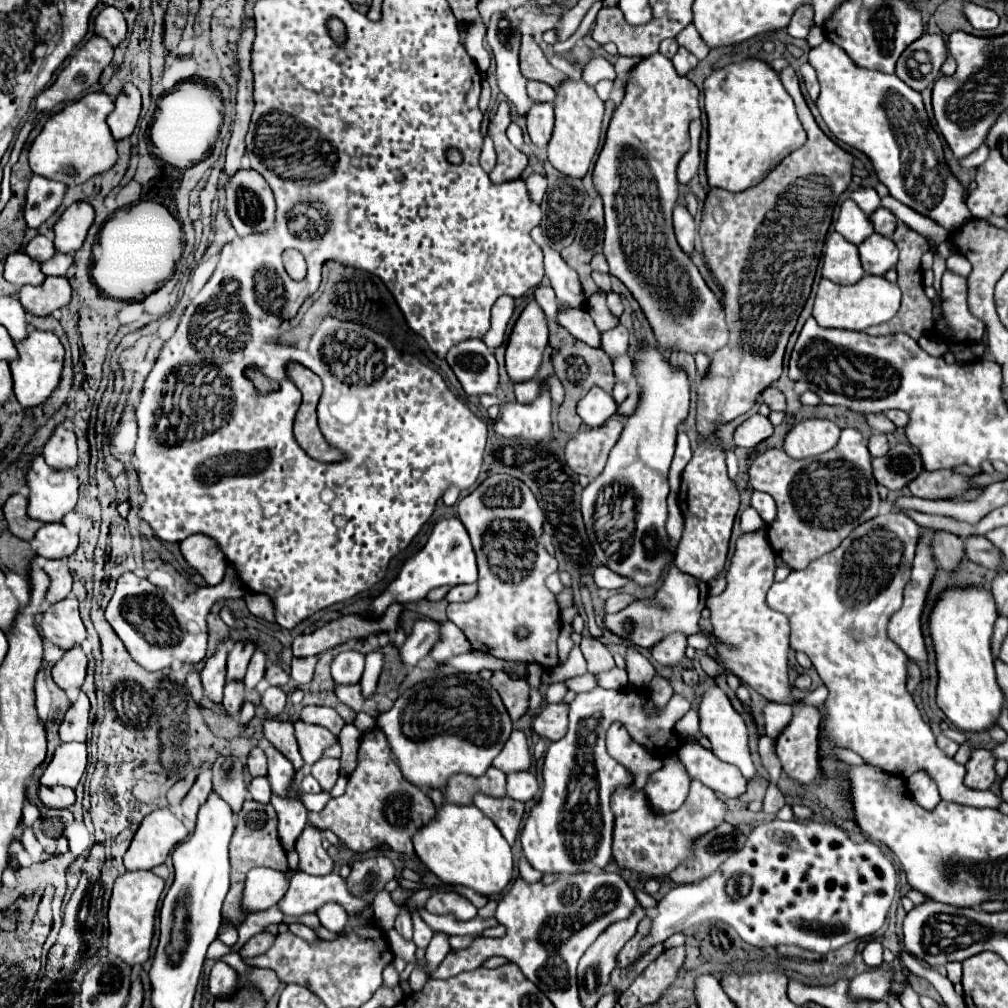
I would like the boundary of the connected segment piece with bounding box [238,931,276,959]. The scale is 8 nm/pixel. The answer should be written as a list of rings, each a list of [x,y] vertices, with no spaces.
[[[262,931],[262,933],[254,935],[252,939],[248,939],[238,953],[240,953],[242,959],[254,959],[254,957],[266,953],[266,951],[272,947],[274,939],[276,939],[276,935],[270,935],[270,937],[268,937],[268,933]]]

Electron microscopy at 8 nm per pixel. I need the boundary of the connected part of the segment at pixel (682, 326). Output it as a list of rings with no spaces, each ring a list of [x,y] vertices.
[[[662,53],[642,59],[628,73],[624,99],[614,109],[606,141],[594,165],[594,187],[604,201],[604,255],[610,265],[610,275],[618,277],[638,301],[658,345],[662,349],[678,349],[692,355],[698,351],[712,355],[730,339],[724,307],[710,291],[692,259],[680,249],[672,229],[672,209],[678,199],[676,169],[684,153],[690,149],[690,121],[700,117],[698,93],[698,87],[688,77],[678,75],[672,61]]]

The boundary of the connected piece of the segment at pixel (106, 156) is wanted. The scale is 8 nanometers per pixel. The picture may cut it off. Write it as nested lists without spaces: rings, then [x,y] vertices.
[[[88,93],[80,101],[68,103],[62,111],[54,113],[30,145],[28,159],[32,171],[66,185],[84,183],[90,177],[108,171],[118,159],[116,141],[106,125],[106,117],[112,109],[114,101],[106,93]]]

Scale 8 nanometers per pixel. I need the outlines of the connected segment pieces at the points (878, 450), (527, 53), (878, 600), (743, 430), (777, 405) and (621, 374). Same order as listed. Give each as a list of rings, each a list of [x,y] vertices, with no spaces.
[[[876,433],[870,437],[870,443],[868,443],[868,449],[872,453],[872,457],[880,457],[880,455],[886,455],[888,449],[890,449],[890,443],[888,443],[888,437],[884,433]]]
[[[522,35],[522,43],[520,43],[520,69],[522,75],[526,79],[536,79],[536,81],[544,81],[552,87],[558,85],[558,81],[566,79],[566,75],[558,69],[554,69],[546,55],[542,53],[540,45],[536,43],[536,39],[532,35]]]
[[[890,511],[890,513],[886,513],[886,515],[876,515],[874,519],[862,523],[860,527],[856,527],[856,529],[854,529],[854,531],[852,531],[834,551],[830,551],[830,553],[822,555],[820,559],[812,561],[812,563],[810,563],[806,569],[802,569],[802,571],[790,571],[790,575],[788,575],[784,581],[774,583],[774,585],[770,587],[770,591],[768,591],[768,605],[770,605],[774,611],[780,611],[780,613],[784,613],[784,615],[790,619],[790,629],[792,629],[792,633],[790,633],[790,647],[792,647],[794,651],[804,651],[804,653],[812,659],[812,663],[814,663],[814,667],[816,667],[820,679],[822,679],[824,685],[830,689],[830,695],[828,695],[828,699],[826,699],[826,703],[824,703],[826,717],[824,717],[824,727],[822,727],[822,733],[824,733],[824,737],[826,737],[828,743],[832,743],[832,745],[836,745],[836,747],[852,749],[852,751],[858,753],[866,763],[876,765],[876,767],[880,767],[880,769],[884,769],[884,771],[888,771],[888,773],[900,775],[900,777],[910,777],[916,769],[924,769],[924,771],[928,771],[930,777],[938,783],[940,797],[942,797],[944,801],[952,801],[952,803],[968,805],[968,807],[976,807],[976,809],[984,809],[984,807],[998,809],[1000,803],[1002,803],[1002,797],[1000,797],[1000,795],[994,795],[990,789],[988,789],[988,791],[970,789],[970,787],[964,783],[966,767],[964,767],[964,765],[958,765],[954,759],[946,757],[946,755],[936,747],[936,741],[934,741],[934,735],[932,735],[928,723],[922,719],[922,715],[920,715],[920,711],[918,711],[918,707],[916,707],[912,695],[910,695],[908,689],[906,689],[908,663],[910,663],[910,659],[908,659],[908,655],[888,637],[888,621],[890,621],[890,617],[902,607],[902,601],[904,601],[904,587],[906,587],[906,583],[910,581],[910,569],[912,569],[914,549],[916,549],[916,541],[918,541],[918,531],[920,531],[920,525],[918,525],[914,519],[910,519],[906,513],[902,513],[902,511]]]
[[[756,413],[748,421],[744,421],[742,425],[736,427],[736,431],[734,431],[734,443],[738,447],[752,449],[760,441],[764,441],[766,437],[770,437],[772,431],[774,431],[774,425],[770,423],[770,419],[764,417],[764,415],[760,415],[760,413]]]
[[[768,385],[768,387],[762,391],[762,399],[764,399],[764,403],[766,403],[770,409],[776,409],[776,411],[784,411],[784,409],[786,409],[784,393],[782,393],[776,385]]]
[[[628,355],[624,357],[618,357],[614,363],[614,375],[616,375],[616,381],[622,381],[622,383],[630,383],[634,379],[634,367],[632,367],[632,361]]]

